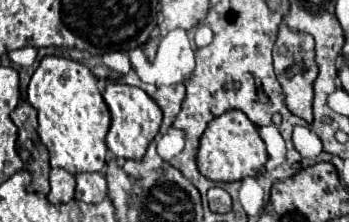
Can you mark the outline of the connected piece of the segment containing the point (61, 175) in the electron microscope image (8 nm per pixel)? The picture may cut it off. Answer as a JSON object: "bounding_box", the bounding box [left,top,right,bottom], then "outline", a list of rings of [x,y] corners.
{"bounding_box":[47,169,75,205],"outline":[[[51,169],[49,183],[51,183],[51,191],[47,195],[49,203],[61,205],[61,203],[67,203],[67,201],[73,199],[75,177],[69,171],[65,171],[65,169]]]}

